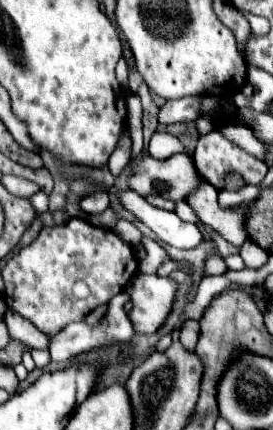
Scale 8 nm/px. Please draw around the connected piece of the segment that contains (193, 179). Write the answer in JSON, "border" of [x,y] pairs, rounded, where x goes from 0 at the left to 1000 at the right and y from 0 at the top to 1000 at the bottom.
{"border":[[[473,221],[465,230],[465,277],[487,309],[487,360],[480,360],[480,398],[473,398],[473,435],[509,449],[516,458],[538,453],[582,453],[626,467],[670,467],[692,444],[707,444],[729,426],[729,402],[707,384],[707,370],[692,360],[634,360],[604,374],[560,370],[546,360],[524,360],[524,314],[516,314],[516,235],[502,221]]]}

